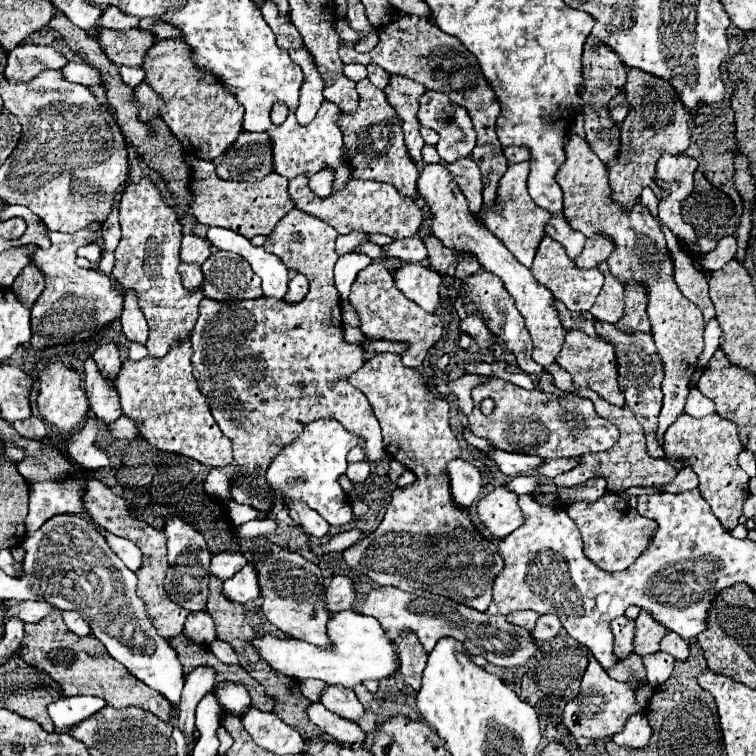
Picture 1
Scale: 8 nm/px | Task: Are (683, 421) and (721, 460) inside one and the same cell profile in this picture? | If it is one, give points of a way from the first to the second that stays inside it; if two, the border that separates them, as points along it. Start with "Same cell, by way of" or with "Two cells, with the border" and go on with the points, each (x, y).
Same cell, by way of (698, 449), (713, 454)

